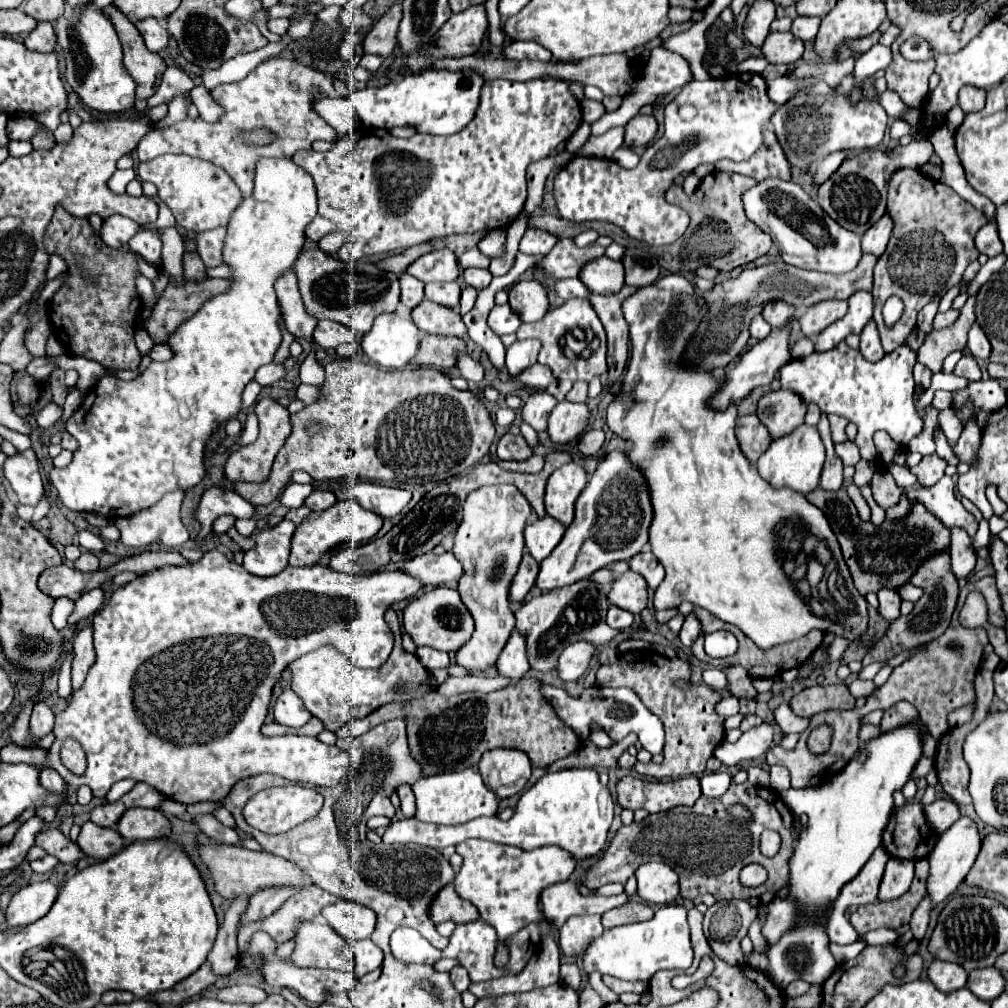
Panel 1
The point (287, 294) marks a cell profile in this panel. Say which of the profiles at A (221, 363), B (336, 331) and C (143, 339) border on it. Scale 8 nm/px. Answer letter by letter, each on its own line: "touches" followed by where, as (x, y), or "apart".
A: touches (276, 292)
B: touches (314, 328)
C: apart

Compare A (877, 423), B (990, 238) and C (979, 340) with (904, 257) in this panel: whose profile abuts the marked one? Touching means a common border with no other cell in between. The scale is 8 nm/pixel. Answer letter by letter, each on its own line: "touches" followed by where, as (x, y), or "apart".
A: touches (895, 348)
B: touches (975, 235)
C: apart

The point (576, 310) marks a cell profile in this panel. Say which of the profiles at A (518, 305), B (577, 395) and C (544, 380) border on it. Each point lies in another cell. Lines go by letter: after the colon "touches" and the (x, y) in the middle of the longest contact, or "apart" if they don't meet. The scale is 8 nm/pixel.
A: touches (538, 320)
B: touches (581, 380)
C: touches (548, 367)

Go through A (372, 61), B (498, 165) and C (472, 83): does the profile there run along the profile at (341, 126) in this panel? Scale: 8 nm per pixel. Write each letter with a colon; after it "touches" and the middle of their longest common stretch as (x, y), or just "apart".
A: apart
B: touches (348, 135)
C: touches (355, 109)

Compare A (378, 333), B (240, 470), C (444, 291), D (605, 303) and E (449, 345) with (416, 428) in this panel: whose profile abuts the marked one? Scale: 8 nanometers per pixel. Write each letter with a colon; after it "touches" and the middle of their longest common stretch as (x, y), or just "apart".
A: touches (385, 367)
B: touches (274, 458)
C: apart
D: apart
E: touches (430, 365)

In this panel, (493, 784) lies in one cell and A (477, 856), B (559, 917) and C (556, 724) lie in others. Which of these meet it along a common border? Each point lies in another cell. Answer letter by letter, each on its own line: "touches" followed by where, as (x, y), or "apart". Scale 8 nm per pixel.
A: apart
B: apart
C: touches (507, 748)

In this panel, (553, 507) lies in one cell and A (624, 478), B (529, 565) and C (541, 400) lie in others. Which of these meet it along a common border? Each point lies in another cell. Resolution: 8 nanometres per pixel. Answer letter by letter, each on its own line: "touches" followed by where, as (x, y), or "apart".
A: touches (576, 500)
B: apart
C: apart

